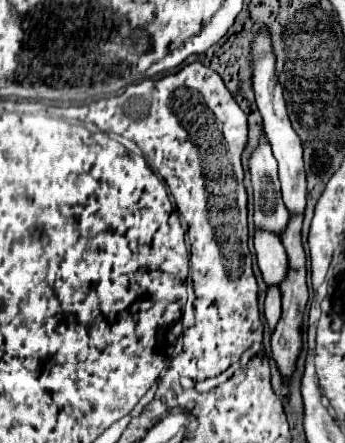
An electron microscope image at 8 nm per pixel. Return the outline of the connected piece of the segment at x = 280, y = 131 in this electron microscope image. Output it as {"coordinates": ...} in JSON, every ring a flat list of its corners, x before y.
{"coordinates":[[263,31,257,35,253,43,253,91,255,91,255,101,257,107,263,115,263,125,265,125,265,135,273,147,273,155,279,163,279,179,281,179,281,189,283,189,283,203,289,209,291,215,303,215,305,213,305,203,307,203,307,181,305,181,305,169,303,169,303,149,297,133,291,127,291,121,287,117,287,107,283,99,283,89,277,81,275,75,275,55,271,51,271,39]]}

